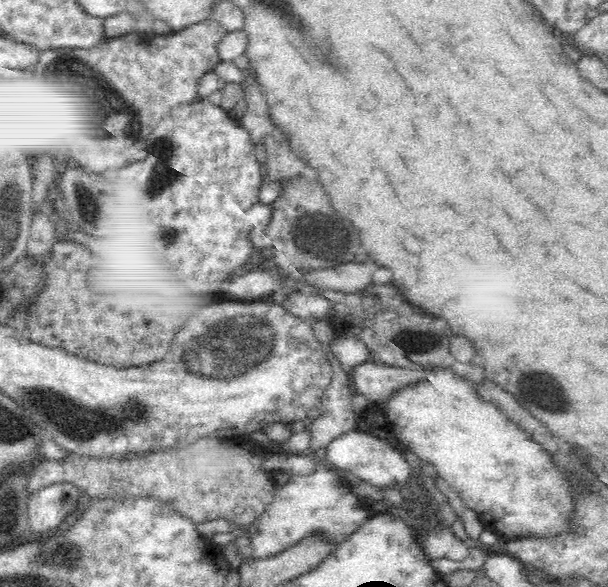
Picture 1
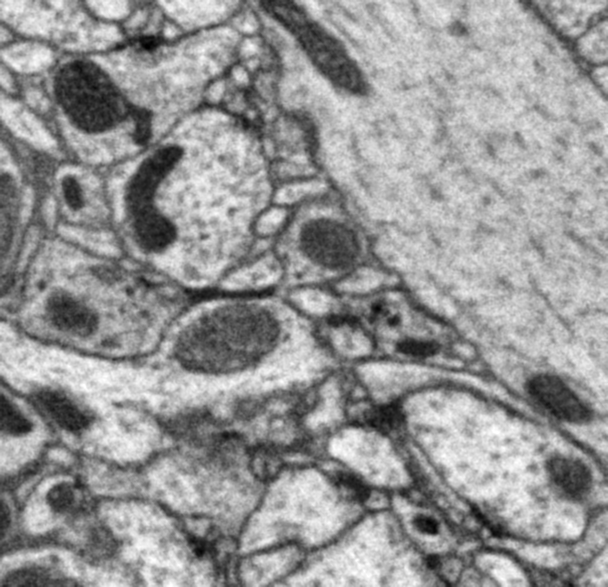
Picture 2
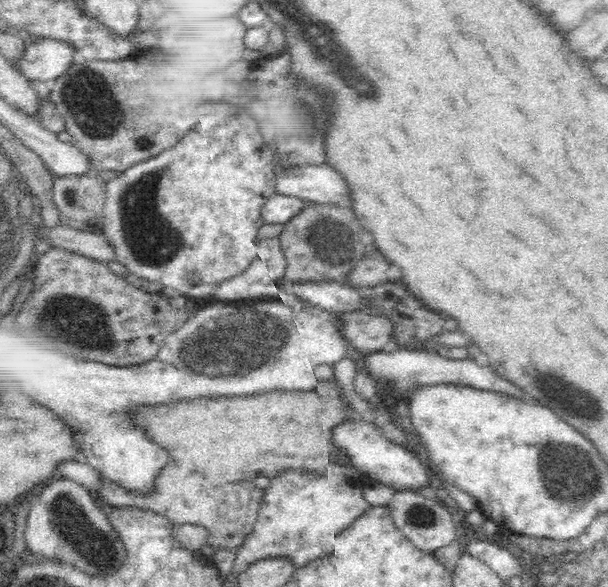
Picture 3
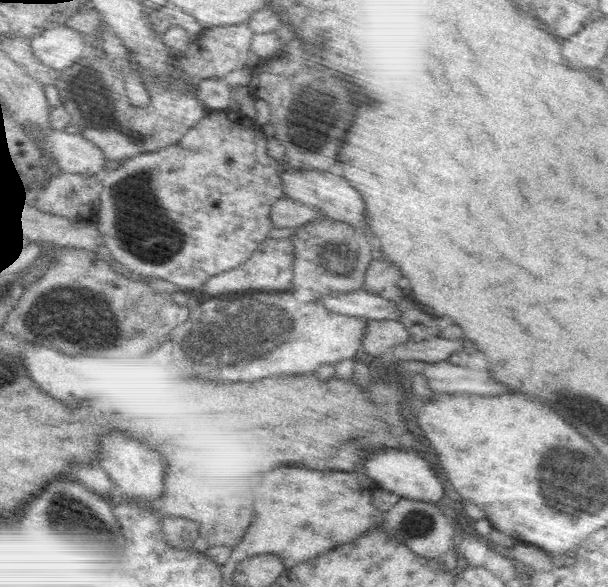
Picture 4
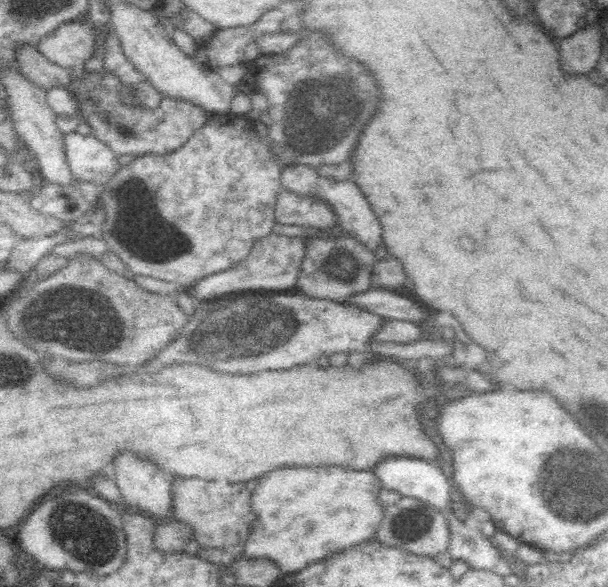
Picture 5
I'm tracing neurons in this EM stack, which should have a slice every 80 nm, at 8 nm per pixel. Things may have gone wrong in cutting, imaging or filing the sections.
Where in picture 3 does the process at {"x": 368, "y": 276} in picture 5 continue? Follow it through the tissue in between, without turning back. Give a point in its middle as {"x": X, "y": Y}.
{"x": 324, "y": 245}

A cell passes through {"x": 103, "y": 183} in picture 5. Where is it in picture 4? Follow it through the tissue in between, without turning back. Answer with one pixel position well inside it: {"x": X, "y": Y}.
{"x": 77, "y": 154}

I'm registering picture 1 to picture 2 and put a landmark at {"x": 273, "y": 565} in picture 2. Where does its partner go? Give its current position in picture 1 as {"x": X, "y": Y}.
{"x": 280, "y": 570}

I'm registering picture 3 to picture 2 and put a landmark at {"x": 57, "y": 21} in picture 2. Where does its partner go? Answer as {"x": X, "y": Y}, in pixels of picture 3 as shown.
{"x": 59, "y": 28}

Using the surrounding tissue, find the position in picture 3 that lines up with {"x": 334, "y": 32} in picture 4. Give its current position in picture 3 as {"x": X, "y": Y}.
{"x": 332, "y": 25}

